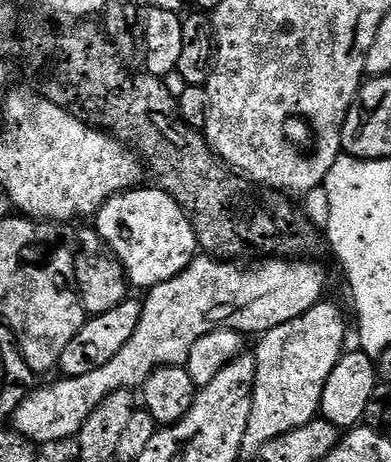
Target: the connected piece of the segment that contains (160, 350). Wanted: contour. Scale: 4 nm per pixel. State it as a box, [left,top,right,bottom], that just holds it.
[95,256,329,387]

